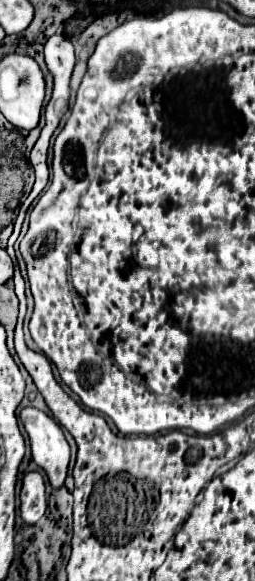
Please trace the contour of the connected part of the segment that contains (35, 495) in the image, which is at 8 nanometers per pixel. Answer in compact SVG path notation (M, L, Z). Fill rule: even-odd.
M37 471L25 473L23 483L21 483L19 501L21 501L21 507L19 507L21 519L23 519L27 525L35 525L35 523L43 517L43 513L45 513L45 509L47 509L45 483L43 483L41 473L37 473Z

